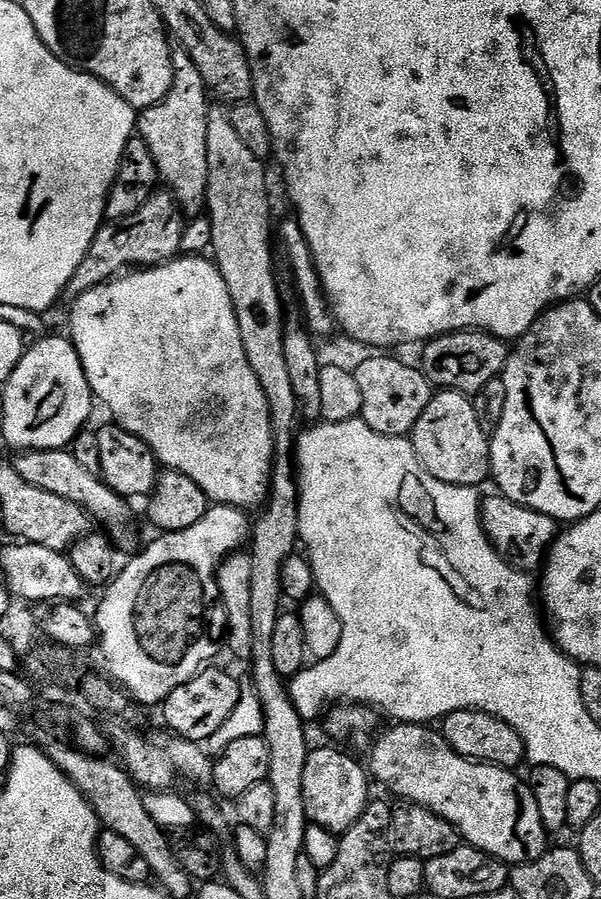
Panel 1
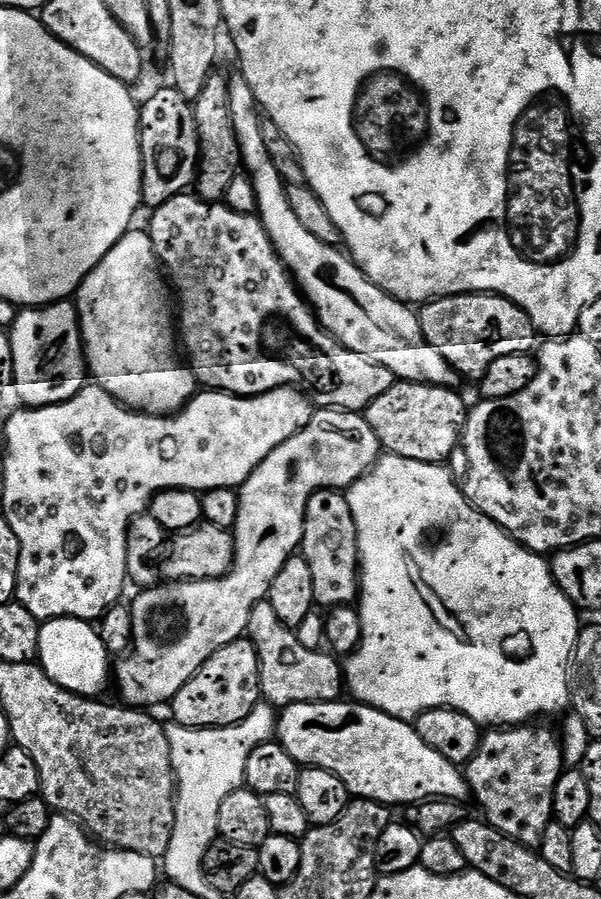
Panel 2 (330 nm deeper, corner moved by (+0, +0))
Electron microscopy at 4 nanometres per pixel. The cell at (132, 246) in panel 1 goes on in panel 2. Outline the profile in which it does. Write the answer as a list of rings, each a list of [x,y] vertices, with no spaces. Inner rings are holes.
[[[213,74],[192,105],[200,135],[198,195],[201,200],[209,202],[223,201],[226,190],[230,190],[230,182],[234,182],[234,178],[242,172],[238,138],[234,132],[234,121],[230,118],[231,96],[228,82],[227,75]]]

